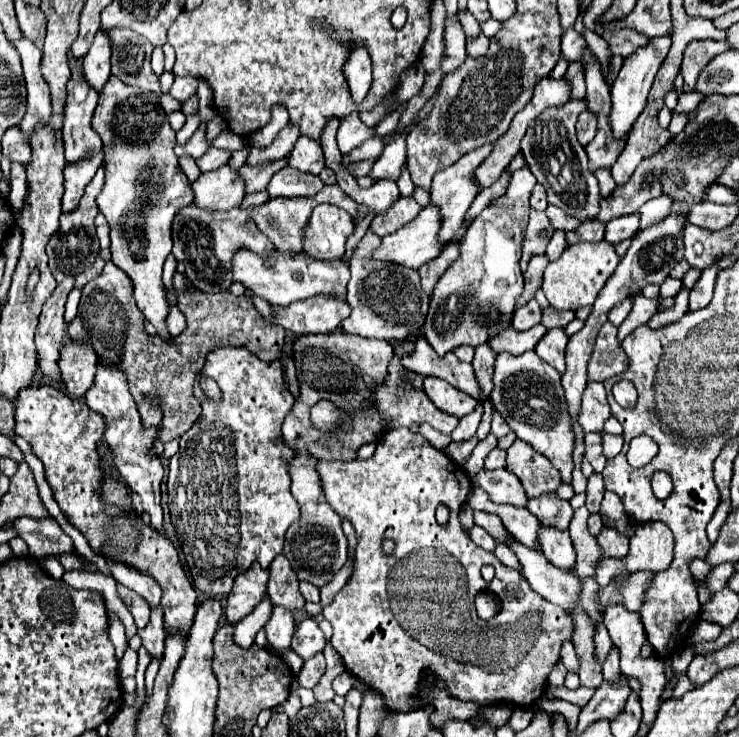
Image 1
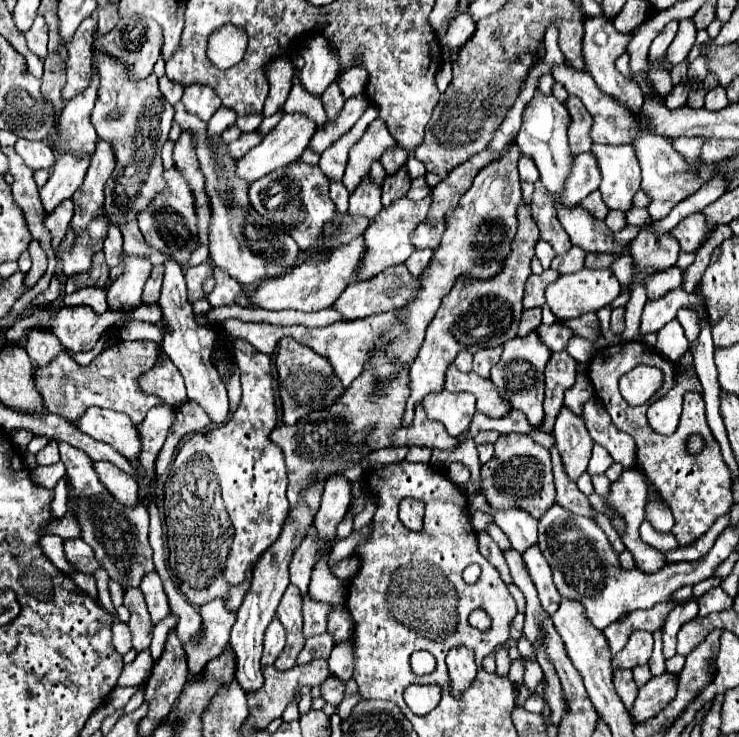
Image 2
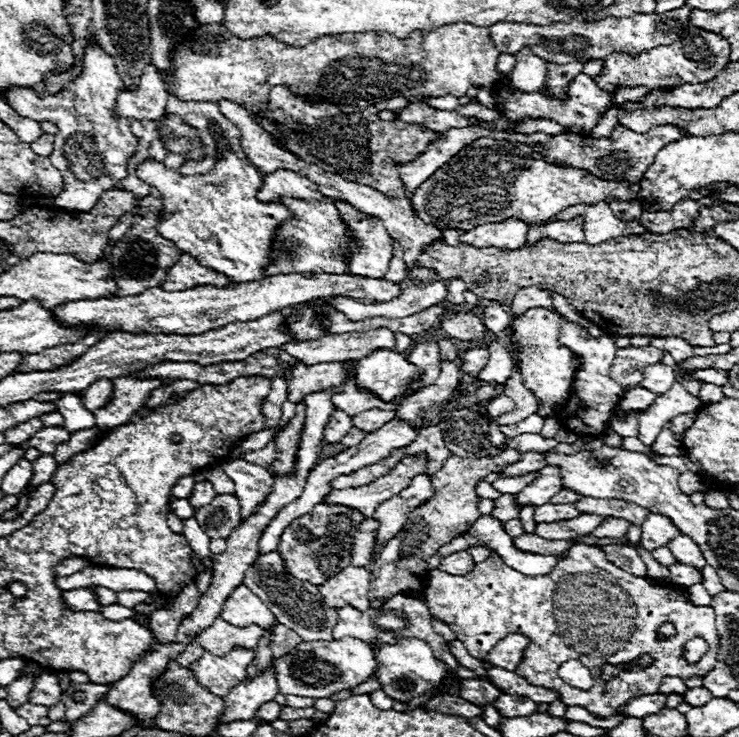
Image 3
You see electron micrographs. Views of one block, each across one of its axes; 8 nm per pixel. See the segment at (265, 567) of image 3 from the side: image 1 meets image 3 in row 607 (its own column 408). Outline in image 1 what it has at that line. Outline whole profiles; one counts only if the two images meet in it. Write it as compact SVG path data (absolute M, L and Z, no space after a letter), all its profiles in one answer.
M368 230L350 258L352 278L348 282L348 304L352 306L352 314L342 322L342 330L362 338L402 340L408 330L424 326L430 298L420 288L418 270L372 260L372 252L376 252L378 246L380 238Z

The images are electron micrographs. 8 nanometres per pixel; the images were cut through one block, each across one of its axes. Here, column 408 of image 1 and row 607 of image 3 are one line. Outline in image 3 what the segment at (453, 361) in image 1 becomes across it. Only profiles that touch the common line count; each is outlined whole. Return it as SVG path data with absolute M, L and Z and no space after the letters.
M348 566L340 570L336 576L332 576L324 586L318 586L320 594L324 596L324 602L334 608L342 606L354 606L356 610L368 610L368 588L370 588L370 570Z

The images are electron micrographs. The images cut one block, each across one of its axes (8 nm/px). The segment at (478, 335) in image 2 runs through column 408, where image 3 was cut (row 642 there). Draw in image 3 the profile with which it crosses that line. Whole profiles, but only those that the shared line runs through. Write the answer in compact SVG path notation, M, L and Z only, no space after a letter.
M408 638L408 640L398 640L396 644L370 644L374 654L376 654L376 662L378 668L374 672L374 678L380 682L380 690L386 692L394 702L408 702L428 690L436 690L436 686L440 686L440 682L448 676L448 666L440 660L436 660L432 656L432 650L426 642L416 640L416 638Z

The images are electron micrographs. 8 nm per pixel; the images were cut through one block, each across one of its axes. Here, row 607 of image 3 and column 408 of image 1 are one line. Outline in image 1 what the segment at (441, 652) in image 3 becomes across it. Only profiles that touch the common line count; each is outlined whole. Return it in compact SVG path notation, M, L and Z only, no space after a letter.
M404 344L402 348L398 348L394 352L394 358L392 358L392 364L388 368L388 380L386 384L380 384L372 396L374 404L380 406L380 412L384 412L384 416L390 420L392 426L412 426L412 424L422 424L422 422L428 422L430 426L434 426L436 430L444 432L444 434L450 434L456 426L458 426L458 418L454 416L448 416L444 412L440 412L438 408L434 408L434 404L428 400L428 396L424 392L418 392L412 388L412 384L408 384L408 378L406 378L406 370L400 366L400 356L404 352L410 352L412 350L412 344Z

